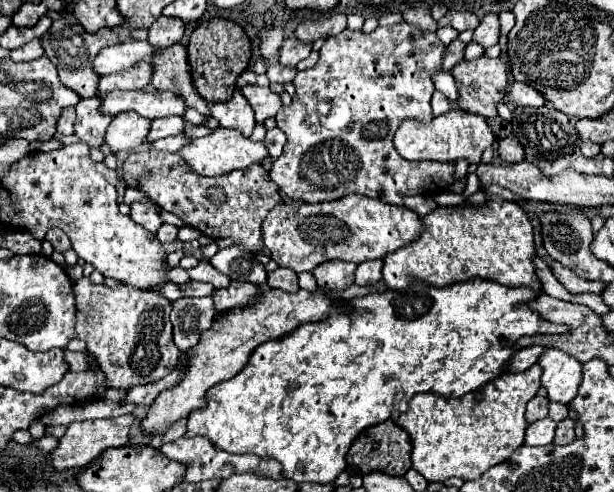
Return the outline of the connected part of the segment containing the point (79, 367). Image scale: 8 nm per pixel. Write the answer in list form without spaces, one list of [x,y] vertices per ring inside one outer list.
[[[65,351],[65,361],[69,363],[71,371],[85,371],[89,365],[87,361],[87,353],[73,353],[73,351]]]

